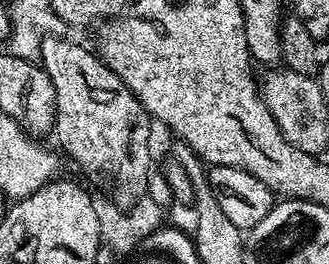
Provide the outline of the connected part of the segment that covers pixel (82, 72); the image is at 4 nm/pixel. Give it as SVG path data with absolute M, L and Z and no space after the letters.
M51 37L43 38L41 40L42 56L40 66L43 71L48 73L48 77L54 86L54 129L52 132L53 138L58 138L58 143L67 151L68 154L74 158L74 163L78 167L83 167L90 175L99 175L102 179L110 179L110 183L114 186L113 198L121 201L120 199L130 199L129 201L137 201L146 194L146 181L147 174L152 167L152 158L148 151L148 135L152 132L152 120L150 114L145 111L140 105L140 101L134 96L132 92L124 85L124 81L120 81L120 77L116 77L116 73L112 73L112 69L108 69L108 65L103 63L98 58L93 50L90 51L86 47L81 47L78 43L73 43L69 37Z

